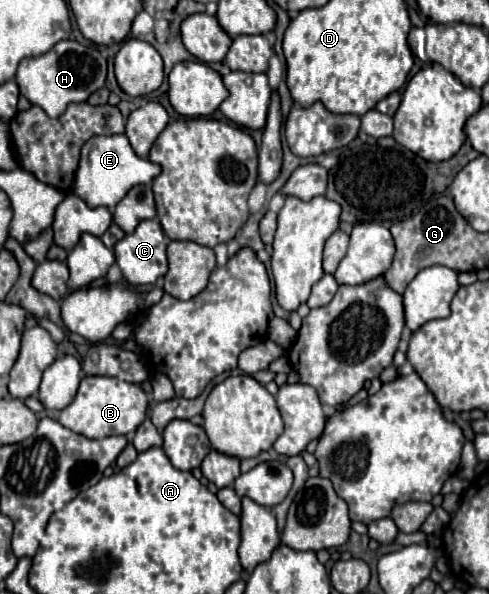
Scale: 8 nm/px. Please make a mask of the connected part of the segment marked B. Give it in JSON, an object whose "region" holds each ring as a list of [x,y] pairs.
{"region":[[[84,376],[74,400],[60,412],[58,422],[76,434],[82,434],[90,440],[100,440],[112,434],[134,432],[144,422],[146,408],[148,396],[140,386],[108,376]]]}

